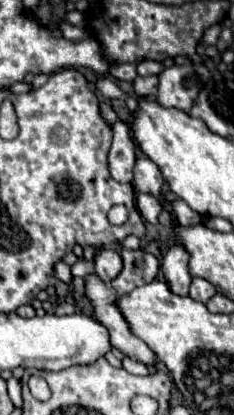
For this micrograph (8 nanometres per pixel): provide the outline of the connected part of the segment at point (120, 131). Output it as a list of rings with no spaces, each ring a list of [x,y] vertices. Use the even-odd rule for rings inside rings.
[[[118,120],[112,126],[114,132],[114,142],[108,154],[108,164],[110,164],[110,174],[118,182],[132,182],[134,178],[134,164],[136,164],[136,152],[138,146],[132,138],[130,124],[124,120]]]

